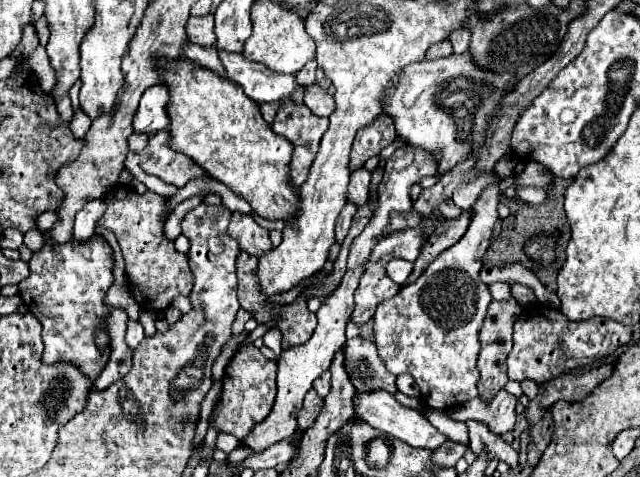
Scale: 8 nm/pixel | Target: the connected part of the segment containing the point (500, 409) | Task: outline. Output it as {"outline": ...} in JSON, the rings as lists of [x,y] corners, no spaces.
{"outline":[[[499,390],[495,394],[495,400],[482,402],[479,397],[475,397],[457,408],[447,410],[449,418],[457,422],[467,422],[467,420],[479,420],[489,426],[491,432],[495,434],[505,434],[513,430],[515,424],[515,404],[517,398],[509,394],[507,390]]]}

